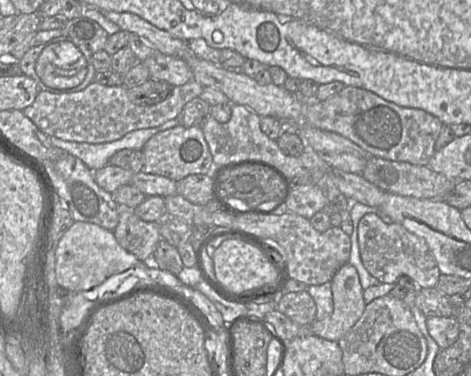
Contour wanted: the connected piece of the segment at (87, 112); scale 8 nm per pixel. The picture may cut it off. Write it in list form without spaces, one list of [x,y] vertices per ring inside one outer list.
[[[193,79],[174,86],[170,96],[163,101],[145,106],[133,104],[123,85],[104,86],[92,82],[83,90],[73,93],[55,94],[40,90],[34,102],[22,113],[46,136],[70,142],[102,144],[116,141],[129,132],[157,127],[176,119],[185,104],[199,97],[202,90],[203,86]]]

